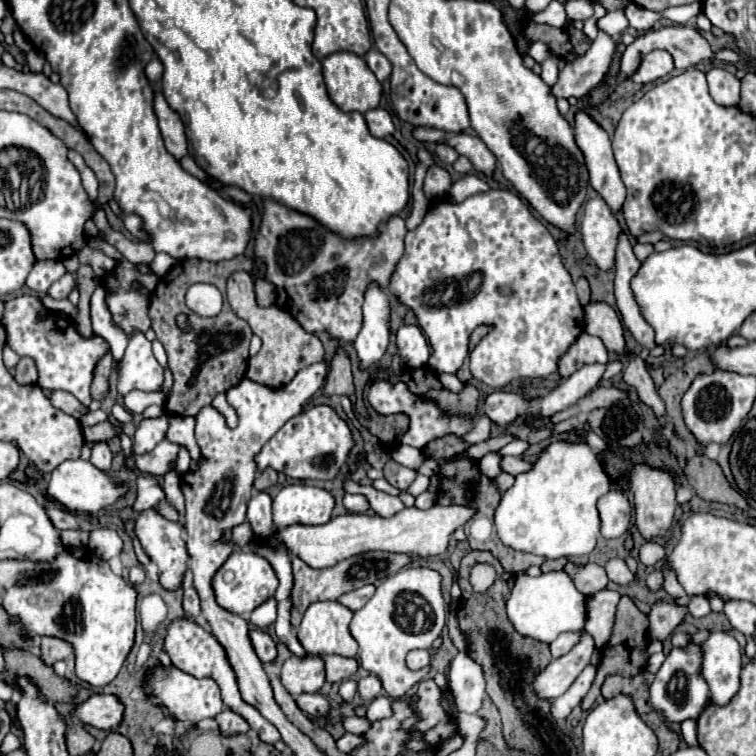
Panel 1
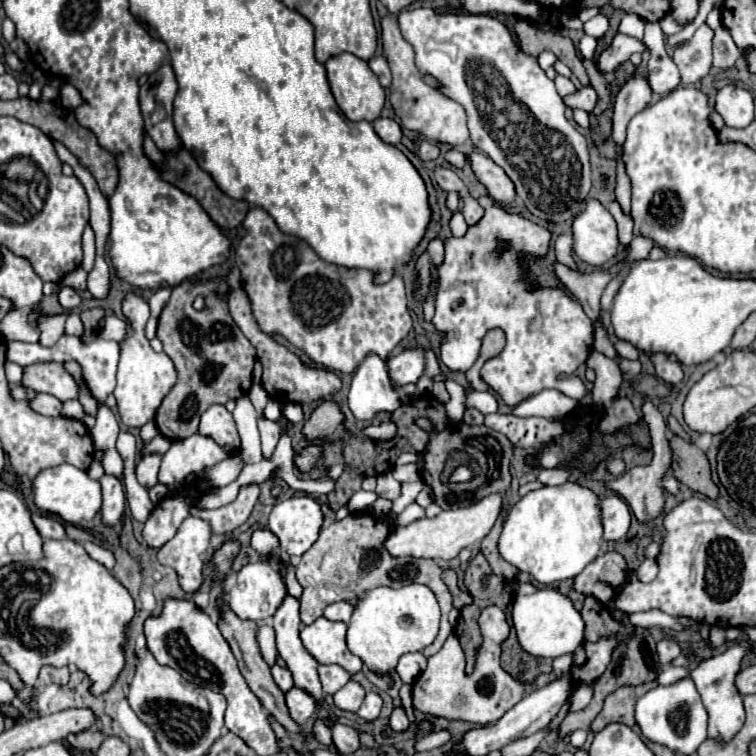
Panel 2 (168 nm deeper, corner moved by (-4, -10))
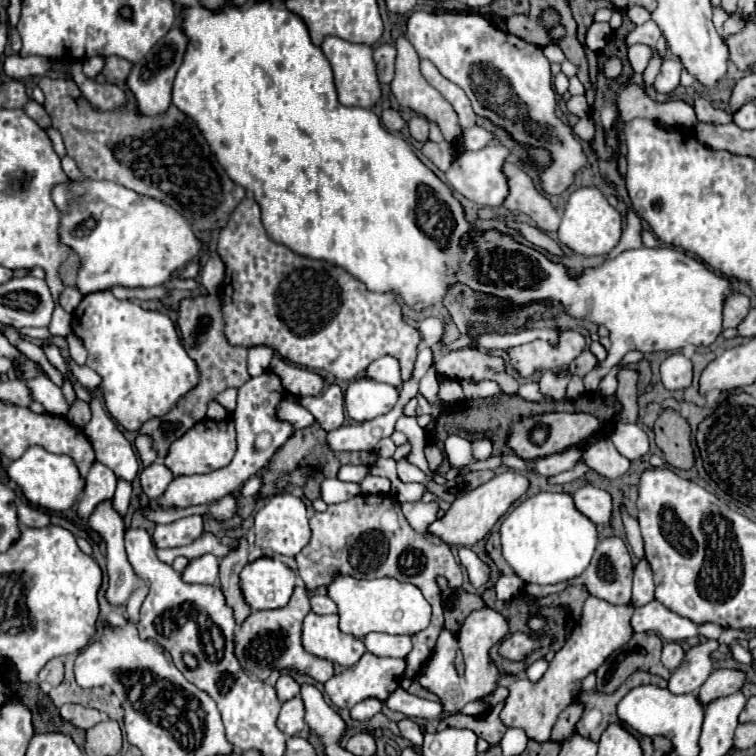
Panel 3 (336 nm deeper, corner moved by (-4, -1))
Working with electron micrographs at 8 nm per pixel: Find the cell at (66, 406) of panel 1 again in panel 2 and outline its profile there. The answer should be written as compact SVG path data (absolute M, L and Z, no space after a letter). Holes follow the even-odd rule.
M37 394L37 396L31 400L31 408L33 408L35 412L43 414L43 416L59 416L63 404L61 404L55 396Z

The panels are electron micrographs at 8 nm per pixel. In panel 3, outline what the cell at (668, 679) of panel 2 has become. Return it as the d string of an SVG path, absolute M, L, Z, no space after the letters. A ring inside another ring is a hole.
M709 639L707 643L701 643L697 647L691 647L685 655L683 665L671 673L669 679L669 691L673 695L683 693L697 693L697 689L705 683L705 679L711 673L711 653L717 651L719 641Z

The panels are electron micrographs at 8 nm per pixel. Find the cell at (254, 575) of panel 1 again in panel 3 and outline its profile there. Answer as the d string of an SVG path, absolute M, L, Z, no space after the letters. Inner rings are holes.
M259 557L241 571L241 587L251 609L279 609L291 599L297 573L279 557Z

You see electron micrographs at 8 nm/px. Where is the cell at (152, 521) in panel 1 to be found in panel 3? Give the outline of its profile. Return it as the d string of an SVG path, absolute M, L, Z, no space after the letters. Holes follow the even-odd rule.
M263 373L259 377L251 377L245 385L239 387L237 409L233 413L233 421L237 427L237 453L233 461L225 469L217 469L207 475L193 475L193 477L177 477L167 487L165 495L157 501L163 507L191 507L191 505L205 505L215 499L221 499L229 493L235 493L249 477L257 475L275 451L293 435L293 425L289 421L281 421L277 417L277 405L285 399L285 389L281 379L275 373Z

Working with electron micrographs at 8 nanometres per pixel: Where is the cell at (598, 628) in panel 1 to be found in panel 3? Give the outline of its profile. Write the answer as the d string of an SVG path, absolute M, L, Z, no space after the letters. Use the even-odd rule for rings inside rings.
M651 601L649 605L635 609L633 617L631 617L631 627L633 627L633 631L655 631L661 637L665 637L667 641L677 641L677 643L687 641L697 635L701 635L705 639L719 639L719 635L723 633L723 629L719 625L693 625L693 621L685 621L685 617L677 617L677 613L665 609L659 601Z

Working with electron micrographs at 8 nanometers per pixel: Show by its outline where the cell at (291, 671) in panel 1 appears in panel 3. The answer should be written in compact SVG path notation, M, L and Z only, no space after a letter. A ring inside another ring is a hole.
M295 697L293 701L285 701L281 707L281 713L277 717L279 731L283 731L287 737L301 733L305 729L303 715L305 715L305 707L303 707L303 701L299 697Z

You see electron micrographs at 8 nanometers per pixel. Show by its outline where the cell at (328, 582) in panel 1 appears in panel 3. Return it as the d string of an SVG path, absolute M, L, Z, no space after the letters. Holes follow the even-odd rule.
M357 495L343 503L327 505L327 511L315 511L309 519L311 525L311 541L303 551L295 557L299 577L303 579L307 589L325 587L325 581L333 577L333 573L349 573L357 579L379 579L393 577L401 583L411 583L421 589L423 597L431 603L433 615L427 629L411 635L413 649L405 657L407 669L405 677L413 677L419 667L429 659L435 641L443 629L443 605L441 605L441 587L437 585L437 577L445 577L451 589L461 587L463 573L459 563L455 561L449 545L433 545L423 535L419 535L401 513L401 505L393 501L391 495Z

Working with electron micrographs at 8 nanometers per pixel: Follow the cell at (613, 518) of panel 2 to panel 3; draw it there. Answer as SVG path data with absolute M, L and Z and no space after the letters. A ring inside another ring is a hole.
M593 485L579 487L573 493L573 501L575 501L577 511L589 517L593 523L609 523L613 509L615 509L611 495Z

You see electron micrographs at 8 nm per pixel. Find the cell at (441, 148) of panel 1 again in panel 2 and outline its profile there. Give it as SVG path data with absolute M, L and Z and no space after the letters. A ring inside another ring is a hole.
M423 140L421 142L421 146L419 146L419 158L423 160L423 162L433 162L433 160L437 160L439 158L439 148L435 146L435 144L431 144L431 142L427 142L427 140Z

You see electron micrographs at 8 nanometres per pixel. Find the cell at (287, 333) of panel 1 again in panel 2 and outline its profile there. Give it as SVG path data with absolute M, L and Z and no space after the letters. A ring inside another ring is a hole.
M235 288L231 294L229 294L229 310L231 310L231 316L235 320L235 324L241 328L241 332L249 338L249 342L255 346L257 350L257 358L261 360L263 364L263 378L261 378L261 384L263 388L269 392L269 396L277 402L299 402L299 404L305 404L305 402L313 402L313 400L319 400L319 398L327 398L331 394L335 394L339 388L341 388L341 380L335 372L327 370L327 368L319 368L319 366L305 366L301 362L301 358L289 350L287 346L279 344L277 340L273 340L269 334L265 334L255 316L253 316L253 310L251 310L251 302L249 302L249 296L243 288Z

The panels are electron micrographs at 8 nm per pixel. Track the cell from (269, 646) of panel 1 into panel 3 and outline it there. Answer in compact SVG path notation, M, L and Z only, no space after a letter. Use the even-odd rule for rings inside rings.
M281 675L275 683L275 689L277 689L277 697L285 703L293 697L299 697L299 685L289 677L289 675Z

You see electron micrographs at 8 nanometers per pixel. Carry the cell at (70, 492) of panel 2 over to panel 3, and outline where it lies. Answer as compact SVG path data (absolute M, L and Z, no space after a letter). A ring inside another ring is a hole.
M31 445L19 459L11 461L7 465L7 475L21 487L29 503L49 511L67 511L77 501L79 493L85 487L85 481L81 479L81 475L77 473L77 467L69 457L49 453L39 445Z

